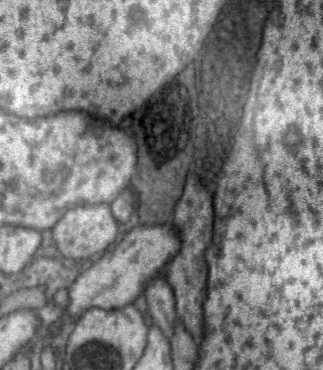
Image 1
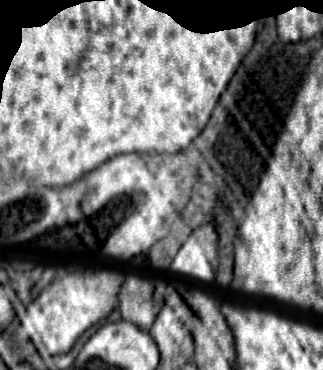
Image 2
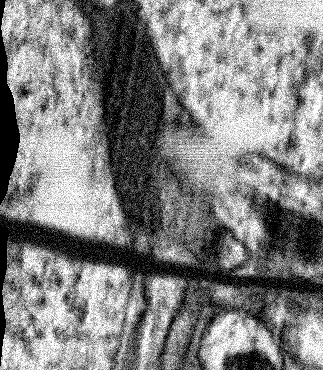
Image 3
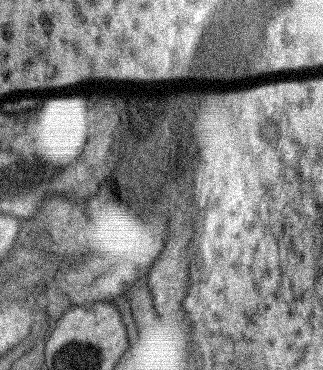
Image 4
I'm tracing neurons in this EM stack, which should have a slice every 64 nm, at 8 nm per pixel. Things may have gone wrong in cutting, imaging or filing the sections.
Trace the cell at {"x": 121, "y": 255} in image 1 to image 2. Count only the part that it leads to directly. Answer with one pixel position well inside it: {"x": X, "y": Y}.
{"x": 196, "y": 263}

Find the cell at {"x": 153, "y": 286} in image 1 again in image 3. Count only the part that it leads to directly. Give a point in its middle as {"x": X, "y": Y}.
{"x": 174, "y": 347}

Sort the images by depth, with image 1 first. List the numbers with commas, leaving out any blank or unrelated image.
1, 4, 3, 2

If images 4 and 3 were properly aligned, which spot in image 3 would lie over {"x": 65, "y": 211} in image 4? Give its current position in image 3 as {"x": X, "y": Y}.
{"x": 264, "y": 261}

